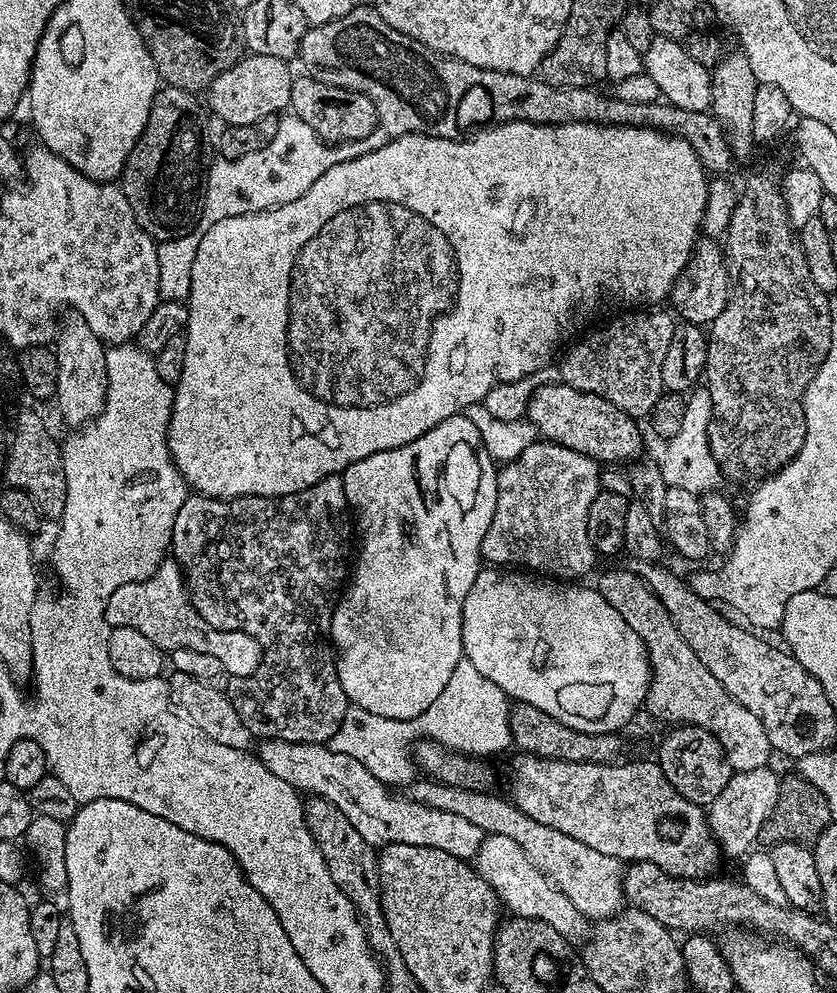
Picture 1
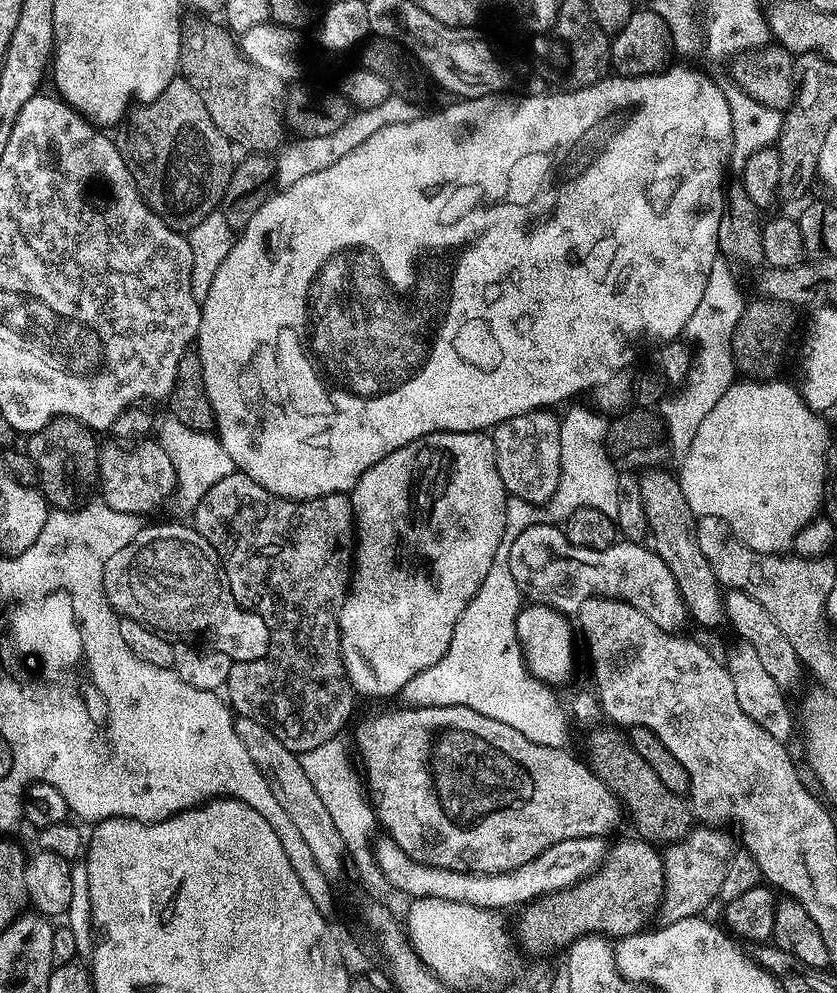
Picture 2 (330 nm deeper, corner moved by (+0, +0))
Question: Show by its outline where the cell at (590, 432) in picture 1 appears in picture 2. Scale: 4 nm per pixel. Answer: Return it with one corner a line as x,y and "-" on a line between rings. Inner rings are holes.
648,472
640,476
640,489
642,490
642,502
648,519
648,531
650,544
654,551
660,555
662,562
670,566
670,574
674,574
676,588
684,599
684,606
688,609
689,617
697,620
704,628
716,628
725,623
724,598
718,578
714,578
714,570
710,570
710,562
706,562
706,554
702,554
696,537
697,516
690,510
690,502
686,502
686,494
682,494
680,481
673,475
667,476
664,472

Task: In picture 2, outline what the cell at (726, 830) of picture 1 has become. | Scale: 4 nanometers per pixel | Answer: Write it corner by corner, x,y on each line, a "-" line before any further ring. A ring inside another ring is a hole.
696,826
687,839
665,847
662,855
664,858
663,923
673,924
682,918
701,915
705,911
703,908
720,895
722,878
726,874
730,855
727,838
721,831
710,826

